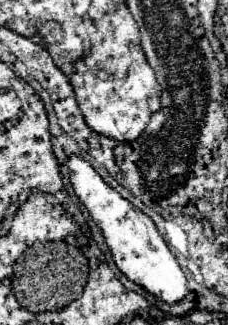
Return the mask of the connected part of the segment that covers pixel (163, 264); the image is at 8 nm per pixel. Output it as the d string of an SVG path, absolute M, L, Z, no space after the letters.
M70 156L68 158L68 172L70 172L70 182L72 182L72 188L74 188L76 196L86 206L88 214L98 224L98 228L102 230L106 246L110 248L112 258L114 258L116 266L120 268L120 272L128 280L136 282L146 292L154 294L156 298L160 298L168 304L174 304L174 302L182 300L188 292L186 274L180 270L174 254L170 252L170 248L162 240L162 236L160 236L156 224L152 222L152 218L146 216L136 206L132 206L112 186L108 186L100 178L100 174L84 158Z

